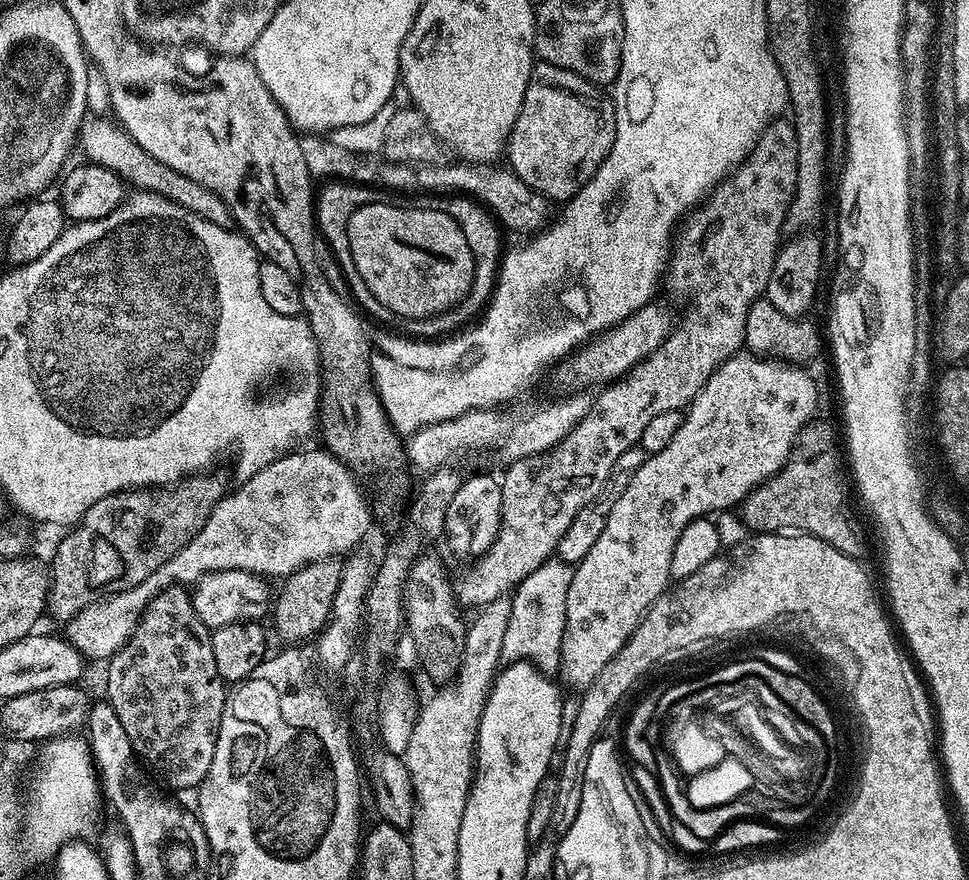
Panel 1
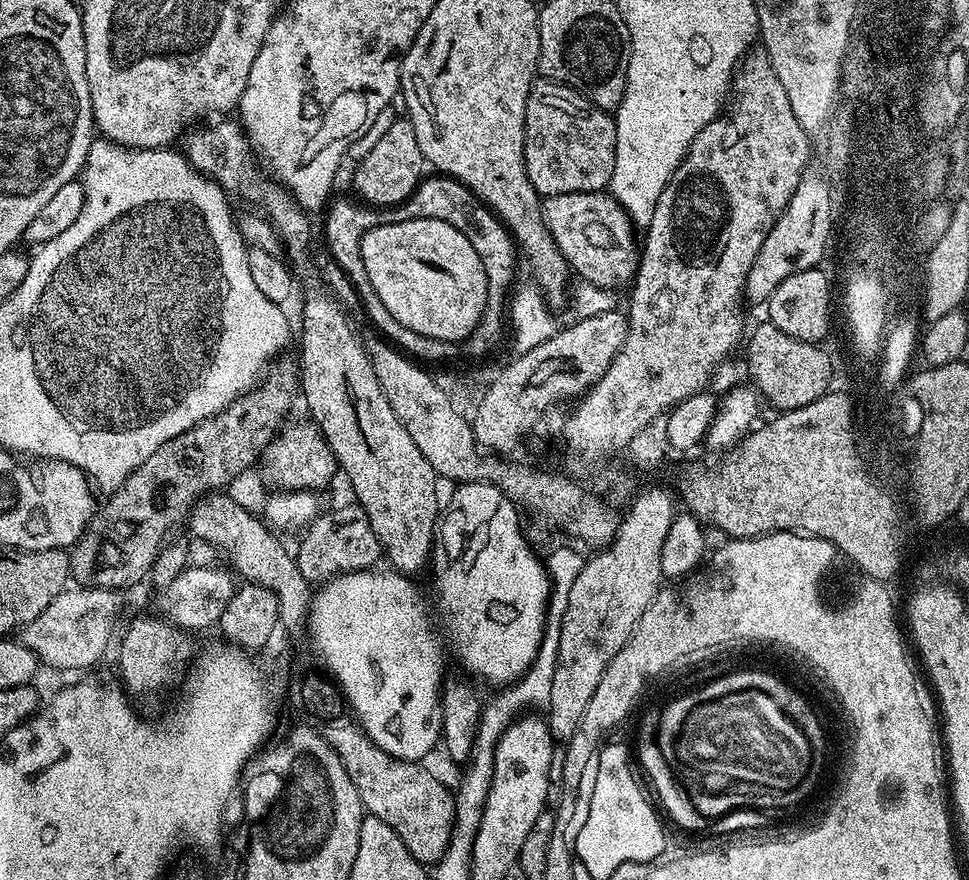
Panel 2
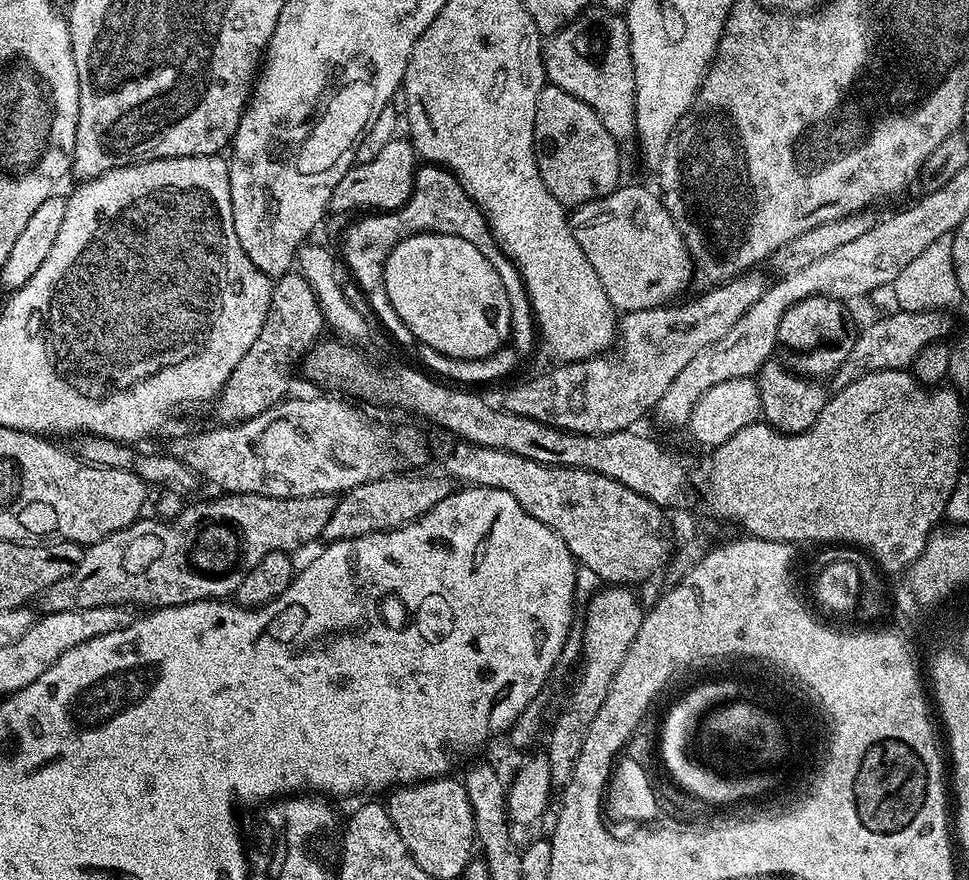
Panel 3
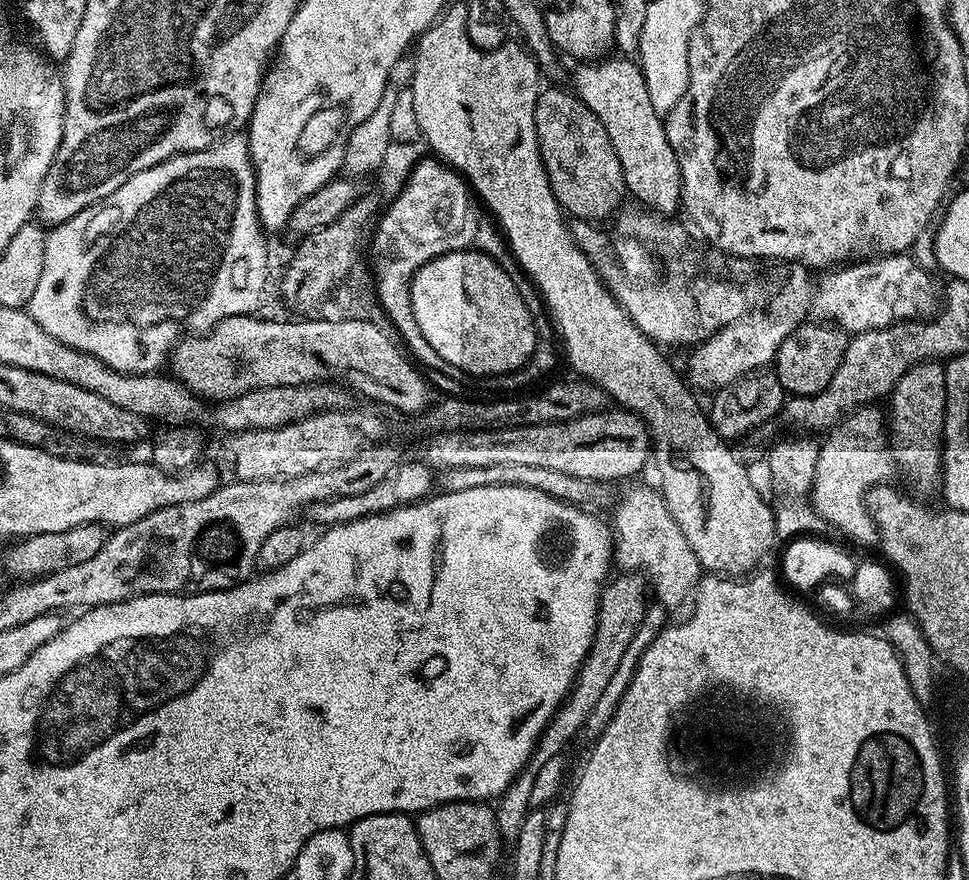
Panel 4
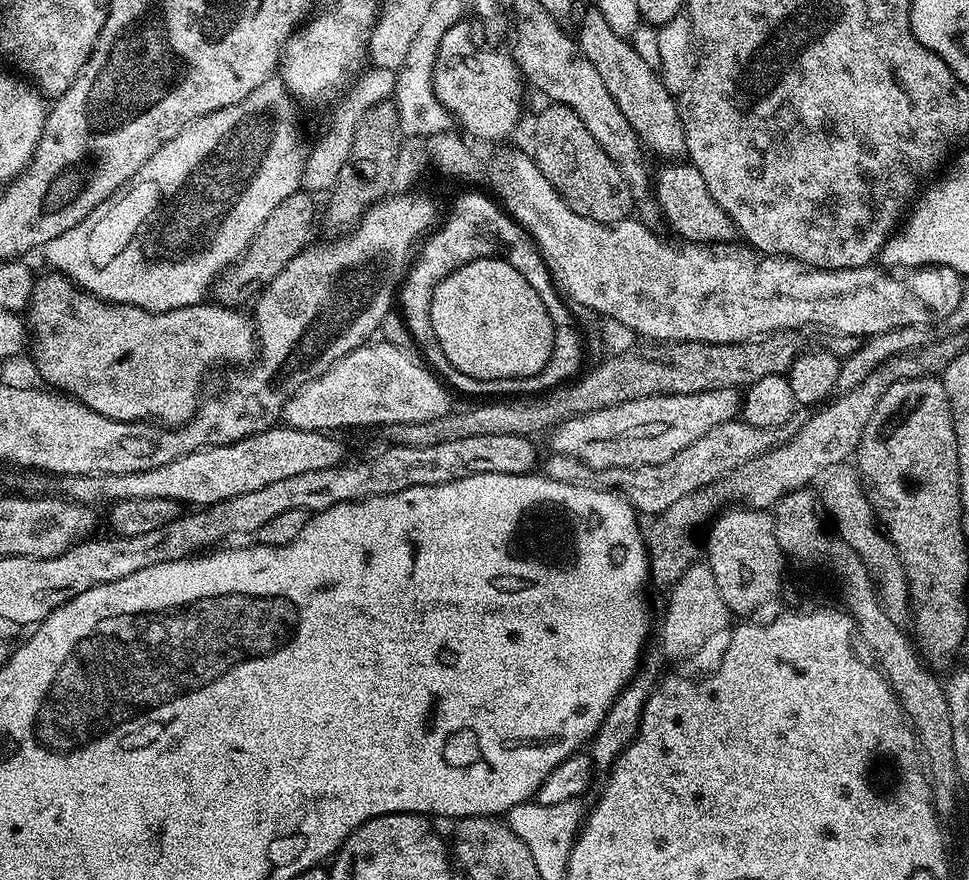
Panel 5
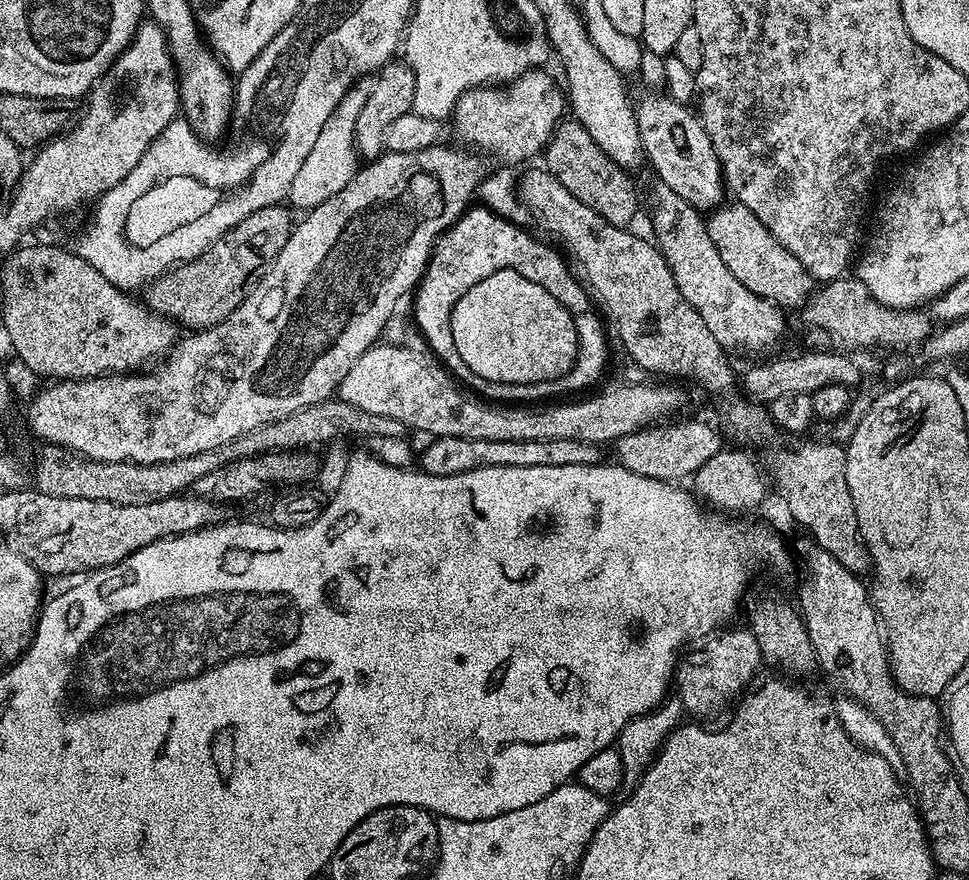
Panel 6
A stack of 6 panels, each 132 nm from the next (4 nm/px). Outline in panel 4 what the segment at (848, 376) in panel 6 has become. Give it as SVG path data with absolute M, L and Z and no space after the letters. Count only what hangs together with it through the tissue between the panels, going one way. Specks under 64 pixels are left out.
M601 410L598 412L587 412L584 416L579 416L566 422L554 422L553 424L509 424L506 428L483 428L482 430L461 430L459 432L437 432L429 435L428 440L421 450L419 459L427 464L433 470L447 470L450 468L465 468L466 466L539 466L549 470L559 470L562 474L570 474L574 478L583 480L594 480L603 482L603 480L624 480L627 476L636 476L644 468L644 463L649 463L650 453L652 452L652 441L650 439L650 429L643 420L634 412L627 410L615 410L608 412Z

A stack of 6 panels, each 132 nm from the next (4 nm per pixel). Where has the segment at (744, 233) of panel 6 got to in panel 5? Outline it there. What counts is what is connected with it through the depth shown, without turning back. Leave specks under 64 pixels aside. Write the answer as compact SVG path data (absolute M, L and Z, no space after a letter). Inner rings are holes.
M668 162L660 173L654 176L654 195L660 207L664 222L680 235L681 241L690 244L726 244L737 239L738 233L734 222L714 202L706 186L706 178L690 162ZM684 163L684 164L680 164Z

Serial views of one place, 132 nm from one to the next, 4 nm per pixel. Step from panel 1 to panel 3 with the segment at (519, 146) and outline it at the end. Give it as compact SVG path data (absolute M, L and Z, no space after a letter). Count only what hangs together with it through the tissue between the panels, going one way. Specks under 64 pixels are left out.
M546 86L538 94L538 106L534 110L534 146L542 182L546 182L546 190L550 190L550 194L554 194L565 209L571 210L579 204L597 200L621 187L621 145L612 137L610 130L602 126L602 118L598 118L586 102L574 98L574 94L566 94L566 90Z

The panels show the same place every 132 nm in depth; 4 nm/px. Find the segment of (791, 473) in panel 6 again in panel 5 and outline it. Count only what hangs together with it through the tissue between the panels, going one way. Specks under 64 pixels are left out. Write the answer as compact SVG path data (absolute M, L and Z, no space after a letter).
M837 466L827 473L823 484L822 508L830 520L830 515L832 515L831 523L834 525L836 535L844 539L846 546L856 551L858 558L864 560L868 575L875 583L880 604L886 610L886 618L890 618L895 624L903 625L910 612L910 597L908 581L904 579L904 564L892 541L888 539L887 532L881 529L876 519L876 512L868 500L859 471L852 466Z

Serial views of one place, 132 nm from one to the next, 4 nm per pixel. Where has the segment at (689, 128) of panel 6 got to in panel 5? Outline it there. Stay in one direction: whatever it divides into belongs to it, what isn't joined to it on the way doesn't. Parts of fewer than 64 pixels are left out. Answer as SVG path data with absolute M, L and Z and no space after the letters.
M596 6L590 7L589 12L580 20L578 43L582 54L594 64L594 69L598 70L599 77L622 110L626 121L630 122L630 126L635 130L641 145L649 153L657 152L660 156L668 156L664 158L683 157L684 127L673 93L666 90L660 80L659 71L646 66L646 62L638 58L632 44L610 30Z

